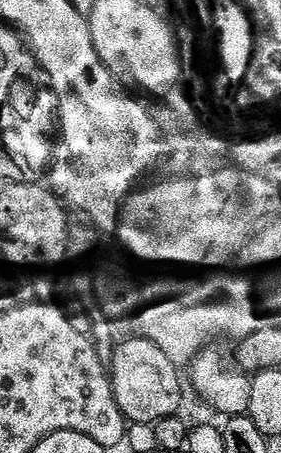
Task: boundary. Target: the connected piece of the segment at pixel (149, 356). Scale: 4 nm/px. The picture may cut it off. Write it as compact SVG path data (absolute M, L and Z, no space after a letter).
M134 337L126 343L118 342L113 357L108 360L109 381L113 384L115 401L130 424L156 425L160 419L178 414L181 407L182 372L173 364L171 357L151 341Z

